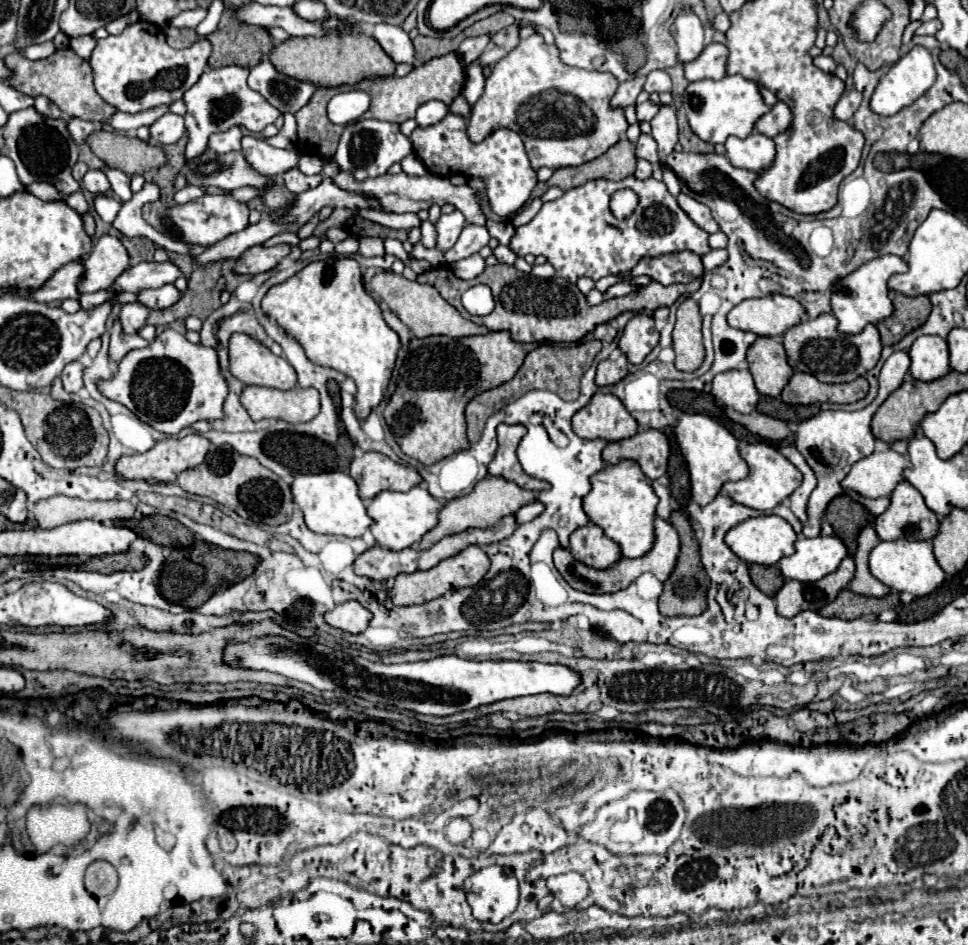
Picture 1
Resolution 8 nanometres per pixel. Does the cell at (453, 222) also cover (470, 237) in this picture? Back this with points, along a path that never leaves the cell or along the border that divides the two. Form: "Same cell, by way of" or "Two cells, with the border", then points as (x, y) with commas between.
Two cells, with the border (444, 252), (448, 251), (448, 249), (451, 249), (456, 244), (456, 241), (460, 238), (460, 233), (462, 233), (464, 227), (467, 224)

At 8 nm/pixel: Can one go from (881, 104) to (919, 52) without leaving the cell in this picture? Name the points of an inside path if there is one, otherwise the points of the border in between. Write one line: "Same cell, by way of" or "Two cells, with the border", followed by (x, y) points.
Same cell, by way of (886, 99), (891, 88)

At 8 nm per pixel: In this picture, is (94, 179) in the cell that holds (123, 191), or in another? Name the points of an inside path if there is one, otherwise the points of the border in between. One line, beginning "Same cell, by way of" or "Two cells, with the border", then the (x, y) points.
Two cells, with the border (103, 170), (104, 173), (106, 173), (106, 177), (108, 177), (108, 181), (110, 181), (111, 189)

